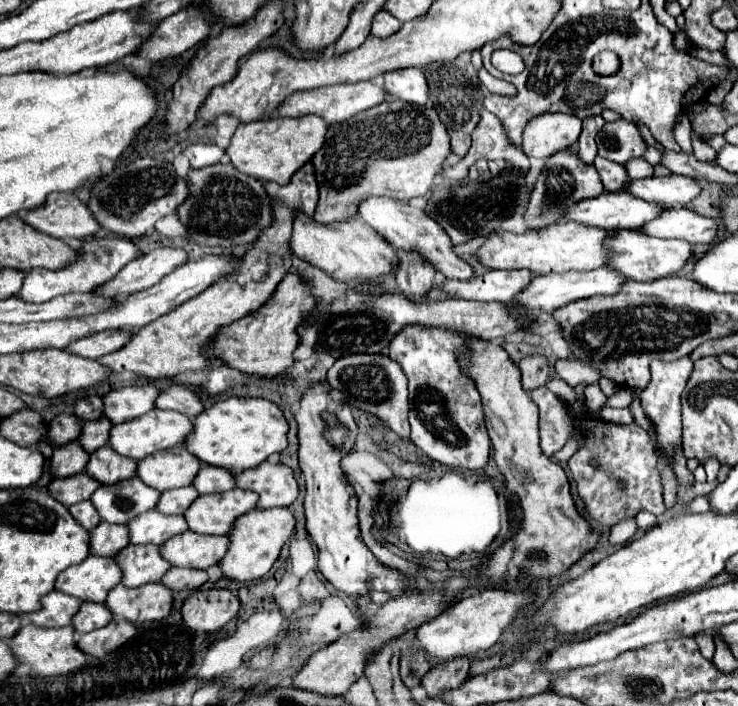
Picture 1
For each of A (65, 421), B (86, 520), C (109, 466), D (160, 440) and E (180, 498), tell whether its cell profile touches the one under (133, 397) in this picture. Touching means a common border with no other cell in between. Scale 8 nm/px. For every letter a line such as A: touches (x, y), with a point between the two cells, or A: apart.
A: apart
B: apart
C: apart
D: touches (134, 417)
E: apart

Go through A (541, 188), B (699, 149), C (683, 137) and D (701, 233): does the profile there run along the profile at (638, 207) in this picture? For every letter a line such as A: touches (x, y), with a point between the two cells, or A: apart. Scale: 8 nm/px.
A: touches (578, 201)
B: apart
C: apart
D: touches (653, 218)

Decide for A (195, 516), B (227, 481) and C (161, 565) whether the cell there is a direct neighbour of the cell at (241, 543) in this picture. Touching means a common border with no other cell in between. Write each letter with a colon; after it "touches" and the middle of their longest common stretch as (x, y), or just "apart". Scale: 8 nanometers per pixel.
A: touches (238, 517)
B: apart
C: apart

